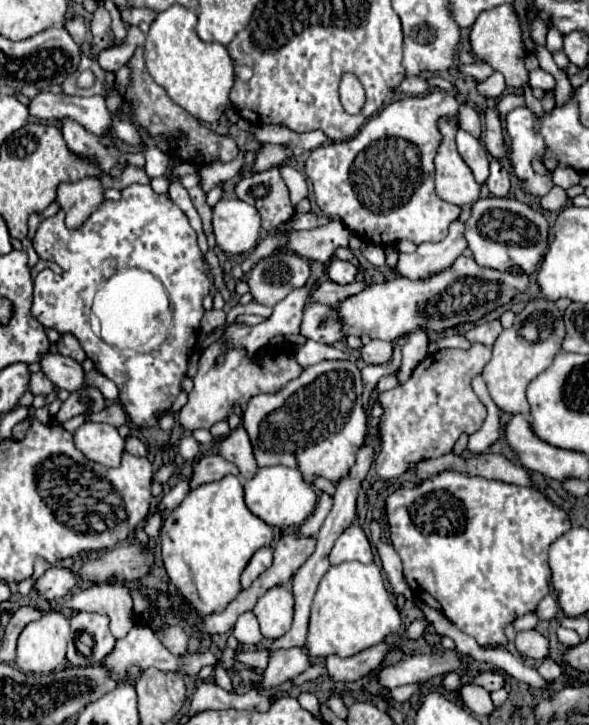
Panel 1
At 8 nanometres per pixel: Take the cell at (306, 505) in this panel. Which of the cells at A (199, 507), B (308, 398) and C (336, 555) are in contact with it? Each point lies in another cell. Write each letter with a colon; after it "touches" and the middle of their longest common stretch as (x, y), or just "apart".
A: touches (253, 511)
B: touches (290, 467)
C: apart

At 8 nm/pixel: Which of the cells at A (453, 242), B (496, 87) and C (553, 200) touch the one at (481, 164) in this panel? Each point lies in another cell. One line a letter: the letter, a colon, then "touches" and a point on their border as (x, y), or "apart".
A: apart
B: apart
C: apart

